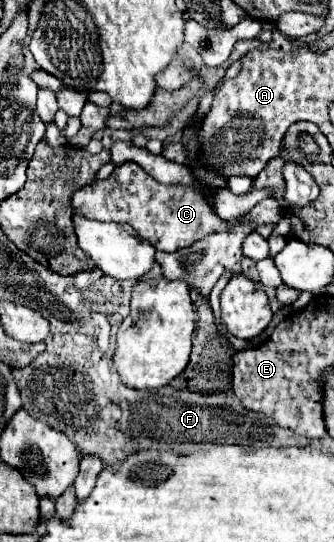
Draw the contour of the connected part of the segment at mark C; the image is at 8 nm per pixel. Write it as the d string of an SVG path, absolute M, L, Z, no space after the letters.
M125 162L113 170L105 180L97 180L77 190L71 198L73 214L99 220L129 224L141 238L149 240L155 250L175 252L186 248L206 235L228 227L228 221L219 218L197 190L185 186L165 186L153 180L139 164Z

